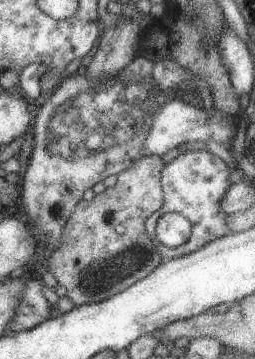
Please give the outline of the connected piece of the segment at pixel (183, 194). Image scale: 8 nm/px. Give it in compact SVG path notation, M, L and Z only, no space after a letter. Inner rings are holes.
M208 150L180 153L171 164L164 166L161 174L164 197L163 206L156 212L153 212L145 222L147 233L151 236L157 251L161 254L162 263L191 254L191 252L203 248L207 242L232 234L229 226L227 226L228 215L221 210L221 200L227 194L229 186L232 186L230 175L231 172L229 172L227 164ZM166 213L181 214L191 222L193 227L191 237L182 246L168 248L156 238L157 222Z

